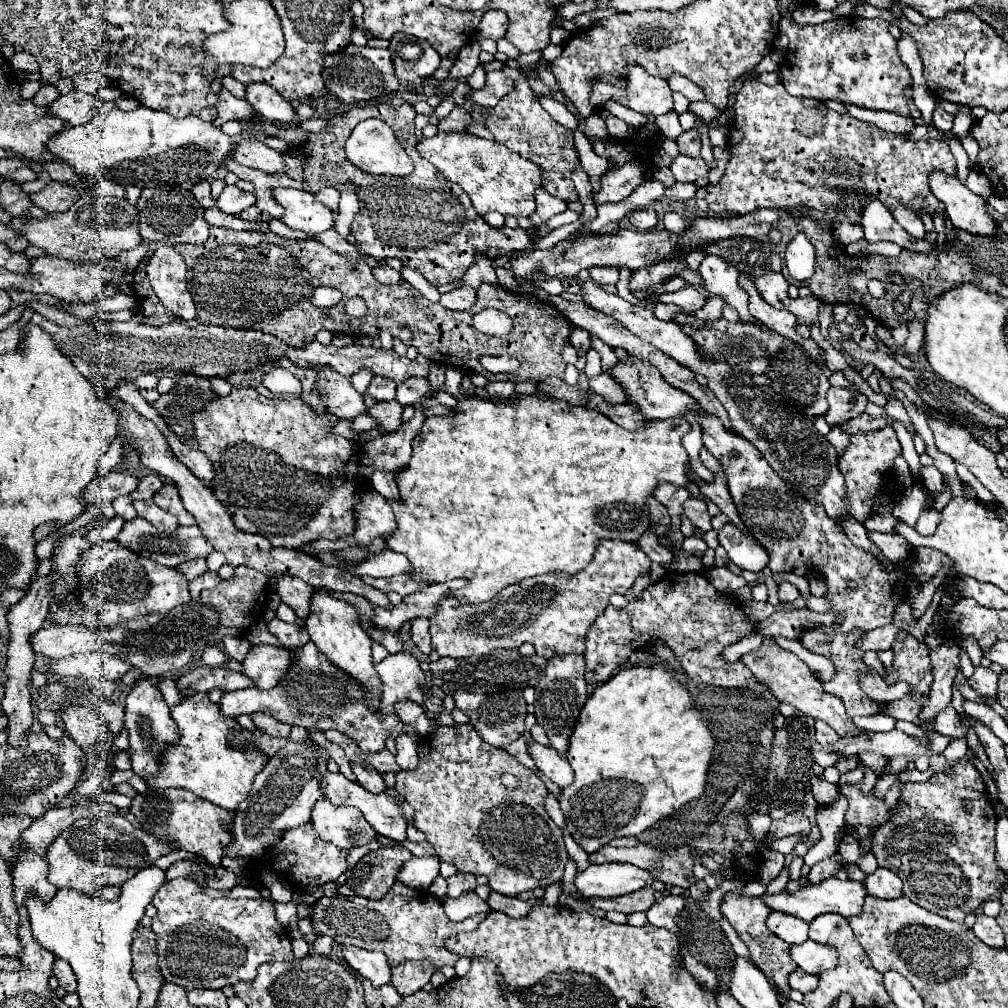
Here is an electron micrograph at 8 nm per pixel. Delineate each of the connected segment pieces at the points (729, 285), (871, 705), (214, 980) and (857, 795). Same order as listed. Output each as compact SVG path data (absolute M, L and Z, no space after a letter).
M708 254L700 264L700 276L708 294L722 296L732 308L738 310L742 320L754 320L748 312L748 294L738 286L738 270L724 262L720 256Z
M836 622L836 624L828 626L828 628L826 628L826 626L808 628L808 630L804 630L804 632L800 634L800 638L798 638L798 640L802 642L802 646L808 648L810 652L822 654L822 656L826 656L826 658L832 660L832 664L834 664L834 668L836 668L834 678L828 680L828 682L822 682L822 686L824 686L826 692L830 692L830 694L842 698L842 702L844 702L844 706L846 706L846 712L848 712L850 716L874 716L874 714L886 710L886 704L884 704L884 702L876 702L876 700L868 698L868 694L866 694L866 692L862 690L862 686L860 686L860 678L862 678L864 674L868 674L868 670L870 670L870 666L866 666L864 660L862 660L862 654L864 654L864 652L862 652L860 648L856 648L856 642L860 642L864 634L866 634L866 632L860 630L860 628L856 628L856 630L844 634L842 628L840 628L840 624Z
M176 878L164 884L160 892L156 892L152 904L156 906L158 914L152 920L152 930L156 932L156 942L158 942L158 962L160 970L164 974L166 982L174 982L178 986L184 986L186 990L192 988L224 988L224 986L234 986L236 982L252 982L256 978L256 970L264 962L274 962L274 960L286 960L292 962L292 946L290 938L274 918L274 906L264 900L232 900L232 898L212 898L206 892L198 888L194 880L188 878Z
M844 784L840 788L840 792L848 798L848 812L846 812L846 824L852 824L852 826L860 826L860 824L866 824L866 826L880 826L884 824L892 810L888 810L884 806L884 800L882 798L876 798L874 794L868 794L864 796L860 792L860 786L852 786L852 784Z

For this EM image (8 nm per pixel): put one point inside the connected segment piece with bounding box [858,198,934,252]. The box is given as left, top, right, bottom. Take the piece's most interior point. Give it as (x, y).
(878, 224)

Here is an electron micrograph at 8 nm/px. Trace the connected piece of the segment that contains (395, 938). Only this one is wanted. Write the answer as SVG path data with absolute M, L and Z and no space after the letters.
M402 882L392 886L392 894L382 900L368 900L358 896L324 896L312 906L312 928L316 936L330 936L338 944L360 946L364 950L382 950L390 966L398 966L404 960L432 960L438 968L458 962L458 954L450 952L444 942L460 932L472 932L484 918L474 916L462 922L448 920L442 902L430 894L410 888Z

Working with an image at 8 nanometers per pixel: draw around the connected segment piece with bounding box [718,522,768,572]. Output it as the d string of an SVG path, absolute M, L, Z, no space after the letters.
M728 522L718 532L718 538L720 538L720 544L724 546L724 550L728 552L730 562L734 562L738 568L752 570L752 572L760 572L766 568L768 552L758 542L744 536L734 524Z

